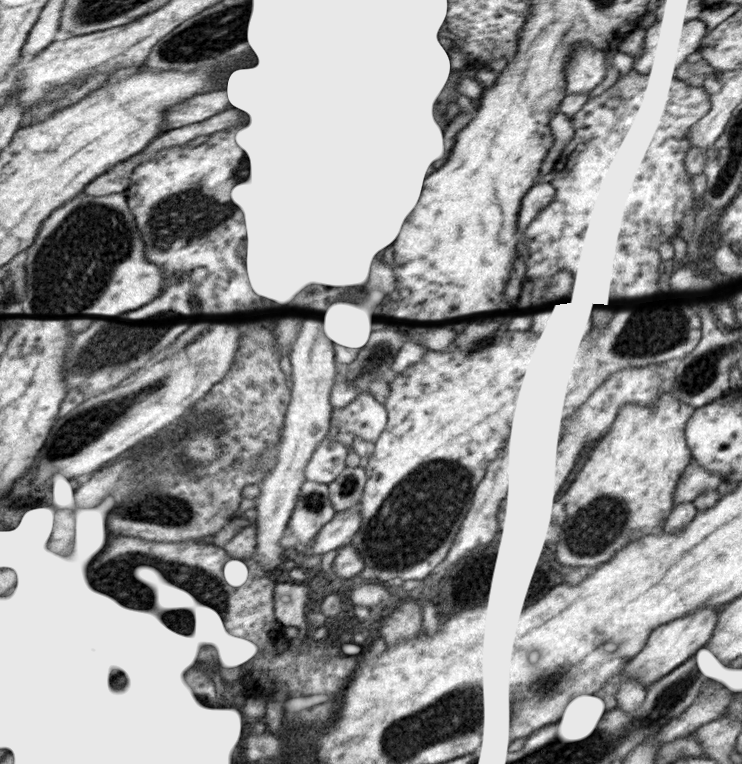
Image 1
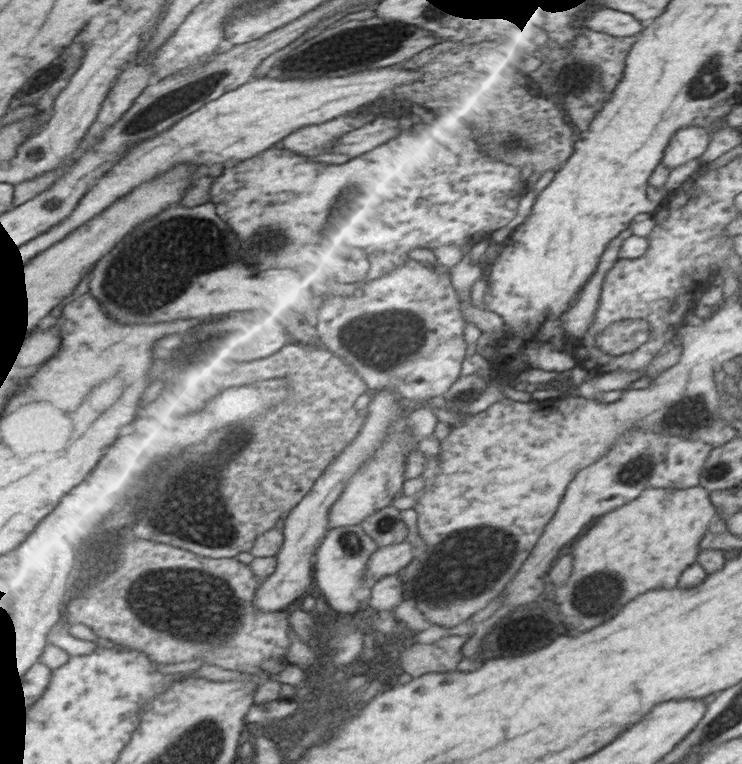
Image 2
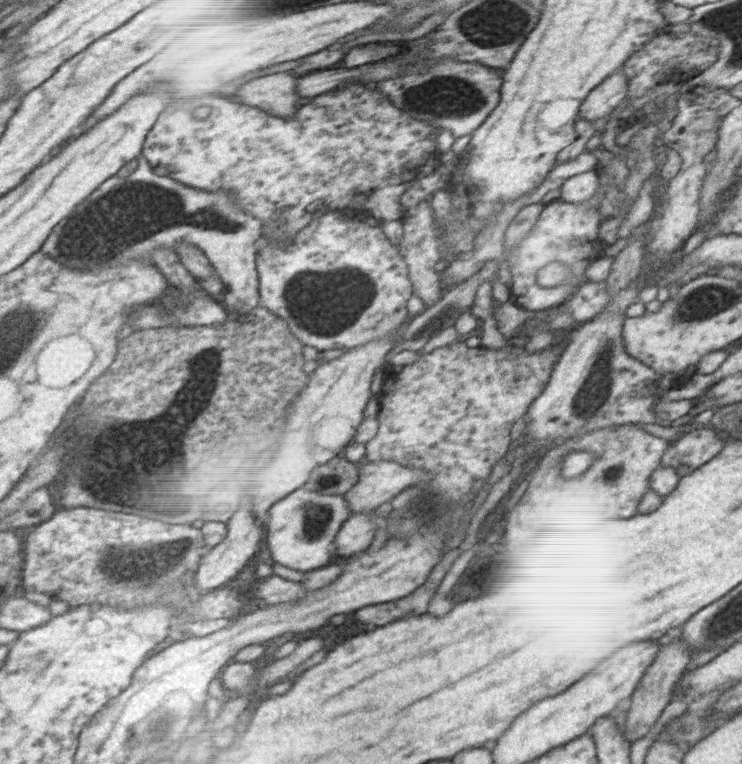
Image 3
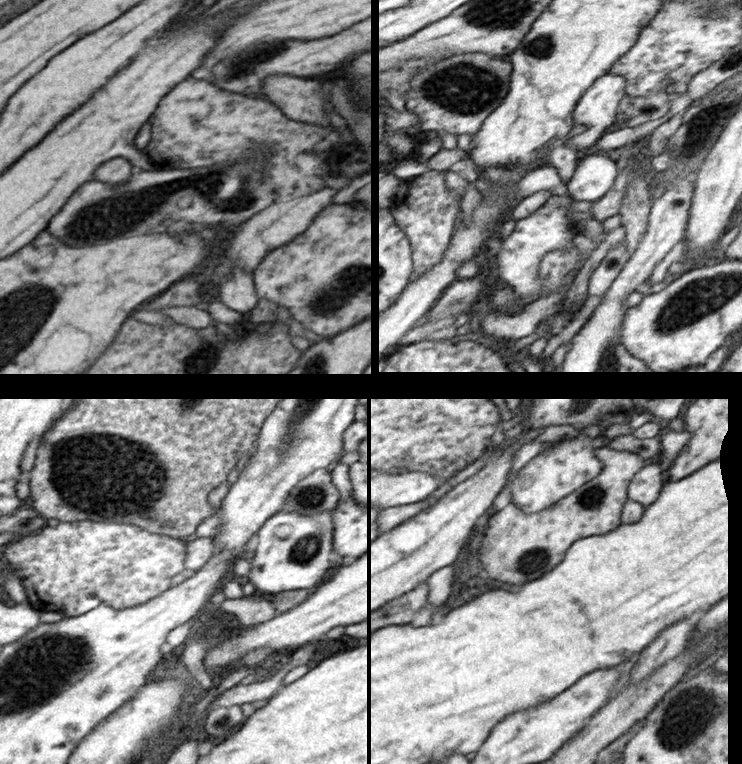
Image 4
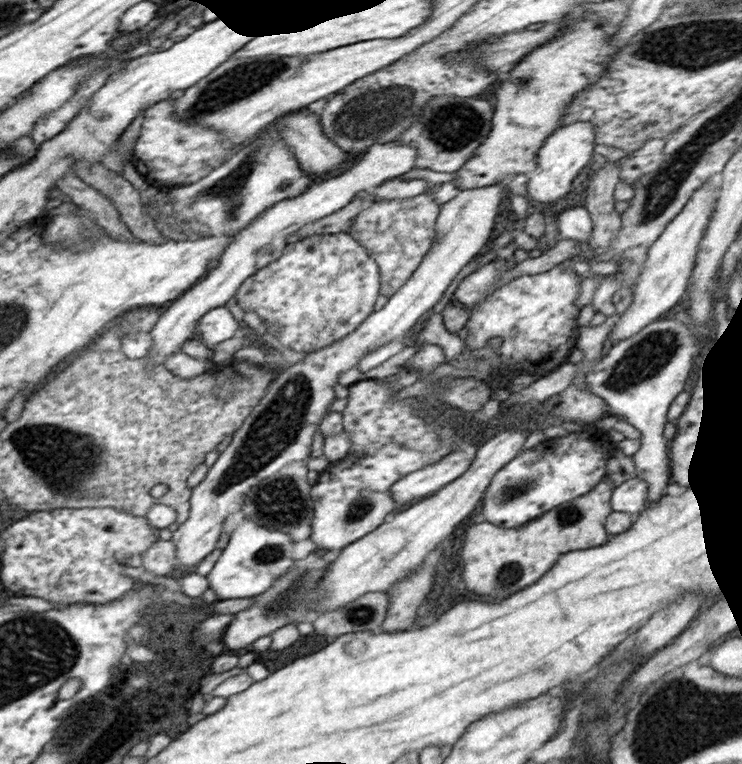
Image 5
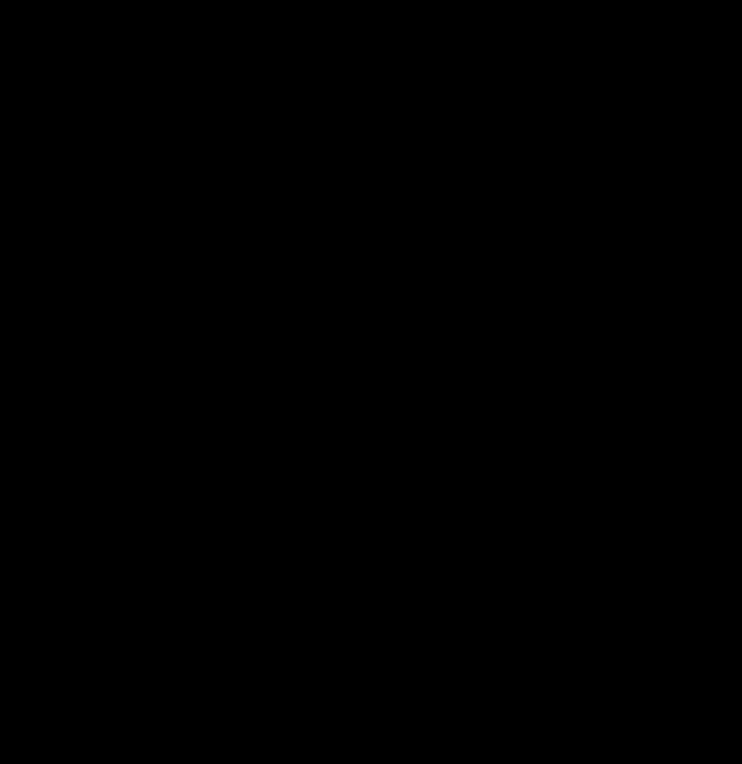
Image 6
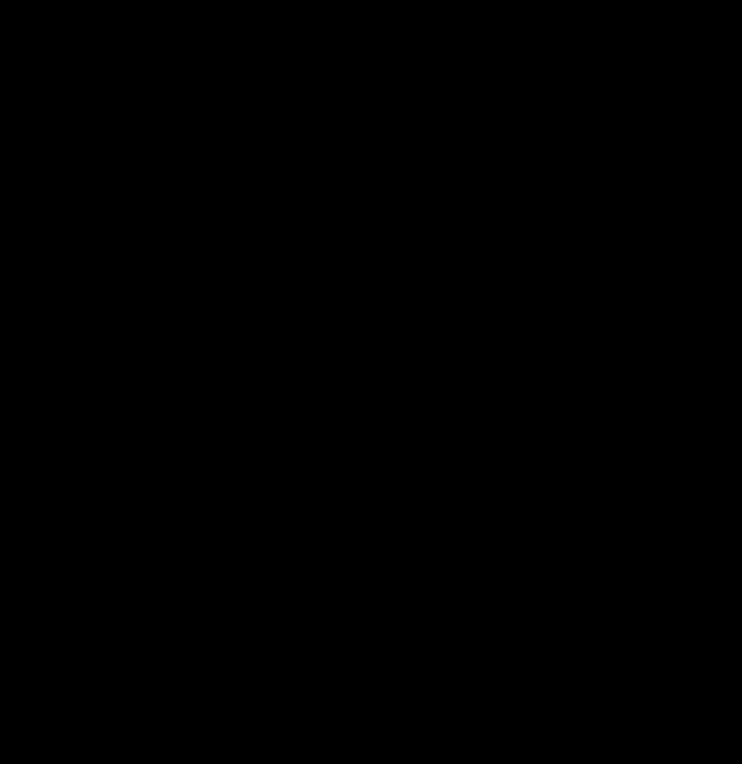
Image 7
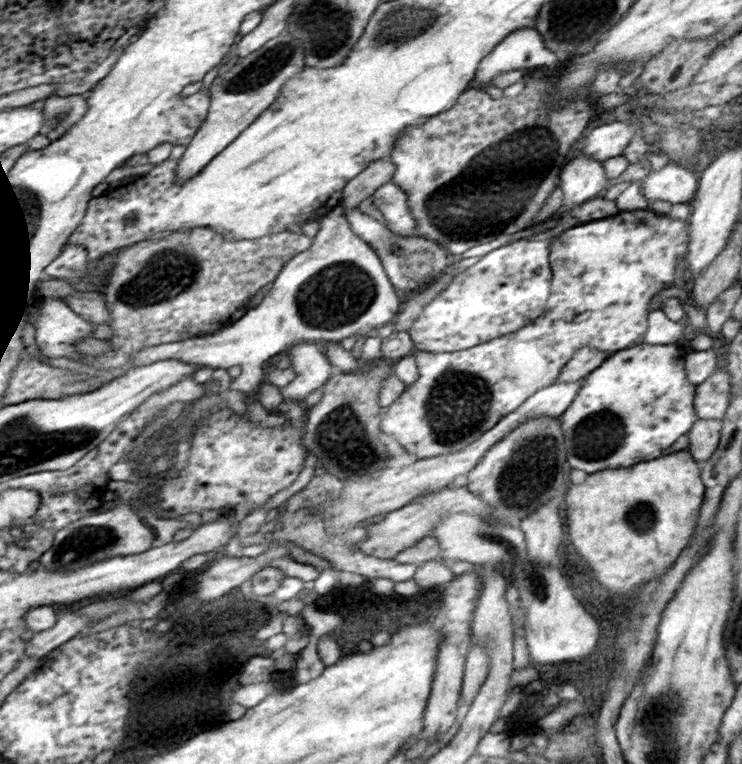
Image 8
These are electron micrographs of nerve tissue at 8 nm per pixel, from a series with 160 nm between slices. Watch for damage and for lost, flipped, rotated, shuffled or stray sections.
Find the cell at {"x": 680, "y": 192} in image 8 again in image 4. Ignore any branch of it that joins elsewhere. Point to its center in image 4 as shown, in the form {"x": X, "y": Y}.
{"x": 593, "y": 178}

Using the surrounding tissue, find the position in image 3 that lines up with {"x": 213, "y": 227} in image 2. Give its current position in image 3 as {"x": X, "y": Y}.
{"x": 156, "y": 187}

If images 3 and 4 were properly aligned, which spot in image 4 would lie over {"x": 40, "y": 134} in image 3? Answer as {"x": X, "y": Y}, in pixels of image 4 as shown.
{"x": 40, "y": 125}

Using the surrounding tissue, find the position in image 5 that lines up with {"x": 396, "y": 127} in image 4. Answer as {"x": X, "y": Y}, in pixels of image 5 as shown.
{"x": 373, "y": 158}

